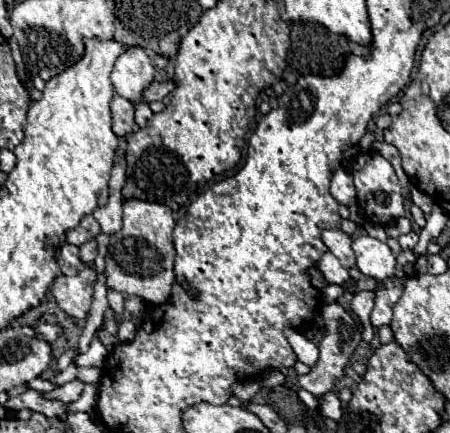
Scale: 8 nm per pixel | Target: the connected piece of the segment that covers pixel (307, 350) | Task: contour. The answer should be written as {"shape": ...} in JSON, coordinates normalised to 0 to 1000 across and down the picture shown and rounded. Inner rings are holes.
{"shape":[[[636,758],[631,762],[631,776],[636,785],[644,790],[649,808],[658,813],[662,831],[684,841],[684,845],[698,845],[707,836],[707,799],[693,794],[689,785],[680,785],[662,762],[649,762],[649,758]]]}

